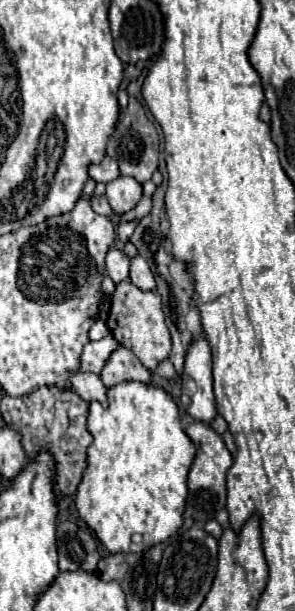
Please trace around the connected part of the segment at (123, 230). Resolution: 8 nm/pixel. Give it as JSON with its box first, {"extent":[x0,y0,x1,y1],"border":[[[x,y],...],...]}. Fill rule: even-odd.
{"extent":[117,220,139,243],"border":[[[133,220],[130,222],[121,222],[117,227],[117,237],[124,243],[129,241],[129,238],[135,231],[135,228],[139,224],[139,220]]]}

